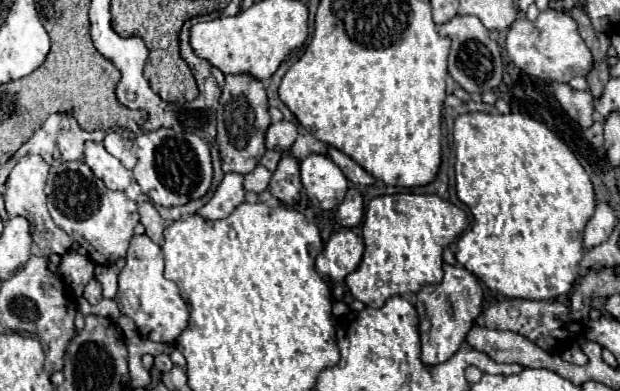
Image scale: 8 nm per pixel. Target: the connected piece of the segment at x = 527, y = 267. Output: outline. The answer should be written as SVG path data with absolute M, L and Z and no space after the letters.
M464 113L456 119L454 123L454 149L456 153L455 162L455 181L456 191L458 191L458 199L464 201L472 215L474 215L474 223L460 235L458 239L458 253L456 253L456 261L468 269L476 279L480 279L482 283L486 283L492 291L502 293L504 297L522 297L522 299L556 299L558 295L564 295L572 289L578 273L580 273L580 257L582 253L582 233L584 227L588 223L588 219L594 213L596 207L596 197L594 197L594 189L592 189L592 181L588 177L588 173L584 171L584 167L580 165L580 161L574 157L574 153L566 147L566 143L554 135L548 127L544 127L542 123L534 121L532 117L528 117L527 113L509 113L500 115L500 113Z

